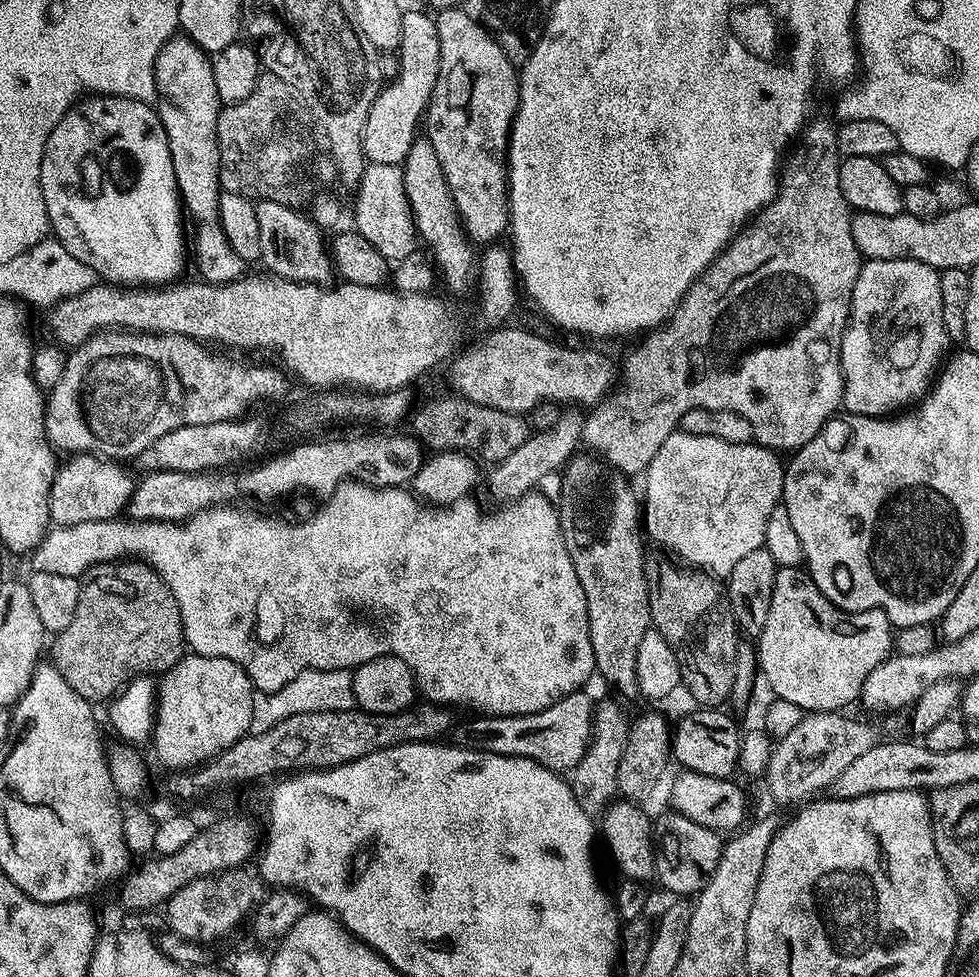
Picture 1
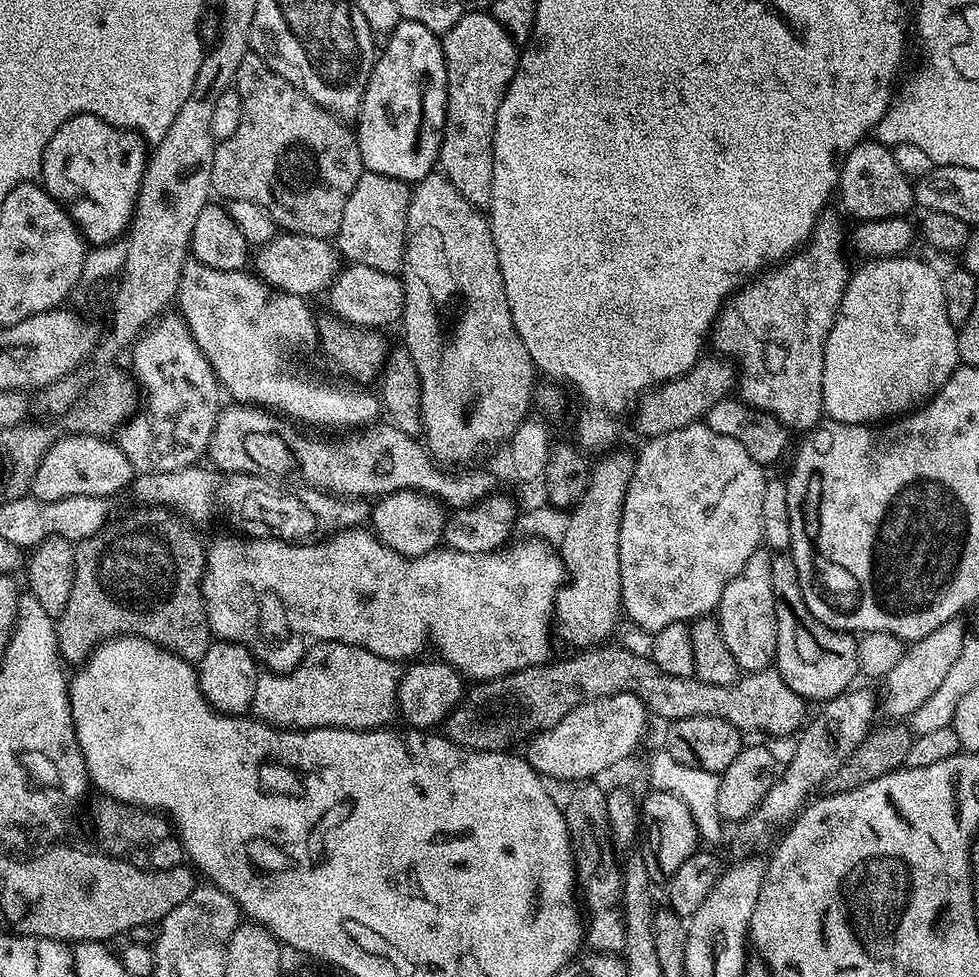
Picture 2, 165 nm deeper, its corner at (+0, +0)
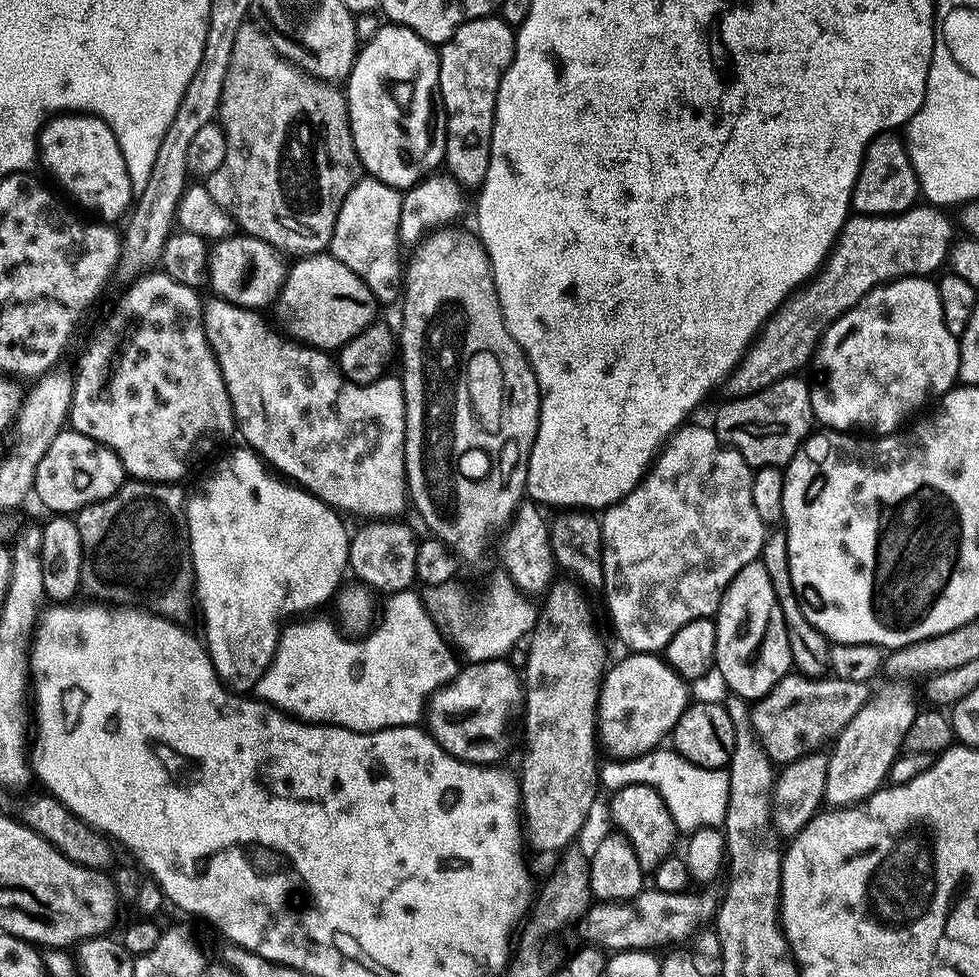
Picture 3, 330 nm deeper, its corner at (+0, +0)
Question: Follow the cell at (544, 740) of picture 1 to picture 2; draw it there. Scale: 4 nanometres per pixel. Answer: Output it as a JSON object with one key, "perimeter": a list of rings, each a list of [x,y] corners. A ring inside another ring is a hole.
{"perimeter":[[[619,692],[601,700],[586,702],[570,710],[562,722],[545,728],[527,741],[528,765],[549,781],[591,781],[600,771],[633,755],[632,751],[643,742],[648,732],[648,720],[650,713],[647,706],[632,692]]]}

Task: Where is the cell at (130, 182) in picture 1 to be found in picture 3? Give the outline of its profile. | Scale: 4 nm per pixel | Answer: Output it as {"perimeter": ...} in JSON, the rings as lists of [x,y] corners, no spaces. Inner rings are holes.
{"perimeter":[[[56,114],[40,129],[38,160],[44,168],[81,204],[97,212],[104,222],[116,222],[134,203],[134,186],[126,174],[122,150],[110,126],[91,114]]]}

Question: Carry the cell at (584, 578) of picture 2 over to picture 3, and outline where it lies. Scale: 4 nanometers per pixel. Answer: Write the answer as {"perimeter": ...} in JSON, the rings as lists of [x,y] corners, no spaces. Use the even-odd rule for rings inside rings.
{"perimeter":[[[567,582],[568,584],[553,583],[547,591],[546,597],[543,599],[543,606],[539,609],[536,618],[536,627],[532,629],[527,637],[526,645],[528,644],[528,657],[524,660],[524,668],[522,667],[522,683],[524,686],[524,740],[526,746],[524,748],[524,756],[522,758],[522,768],[518,771],[518,783],[520,786],[520,804],[521,804],[521,825],[522,836],[525,843],[538,852],[556,852],[558,850],[565,851],[578,835],[582,824],[592,806],[596,804],[596,788],[599,785],[599,761],[596,762],[596,744],[598,748],[598,709],[600,685],[606,671],[606,663],[604,664],[604,644],[600,641],[600,636],[596,633],[596,628],[592,625],[592,614],[588,610],[588,604],[584,601],[575,583]]]}

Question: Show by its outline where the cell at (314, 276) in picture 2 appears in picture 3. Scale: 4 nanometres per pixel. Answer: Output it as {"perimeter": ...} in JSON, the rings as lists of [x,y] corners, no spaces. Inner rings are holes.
{"perimeter":[[[231,234],[215,241],[208,254],[207,287],[213,288],[221,300],[236,304],[239,308],[264,310],[276,300],[284,283],[286,273],[285,257],[253,236]]]}

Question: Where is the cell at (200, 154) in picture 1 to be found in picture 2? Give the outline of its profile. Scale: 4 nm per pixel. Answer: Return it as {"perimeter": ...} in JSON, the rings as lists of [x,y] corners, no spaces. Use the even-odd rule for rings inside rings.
{"perimeter":[[[189,258],[178,282],[175,303],[180,304],[179,315],[187,322],[194,342],[216,371],[216,378],[223,391],[227,395],[229,392],[235,403],[267,408],[269,412],[279,414],[297,425],[309,424],[312,428],[364,430],[381,419],[382,404],[373,393],[372,397],[368,390],[352,382],[319,380],[298,368],[296,355],[308,352],[312,347],[315,349],[318,344],[318,322],[312,318],[312,308],[308,305],[311,303],[305,297],[278,292],[251,271],[214,270]]]}

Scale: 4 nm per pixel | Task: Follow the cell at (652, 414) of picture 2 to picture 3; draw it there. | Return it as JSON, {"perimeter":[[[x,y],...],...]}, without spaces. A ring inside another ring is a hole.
{"perimeter":[[[913,206],[894,216],[849,215],[824,267],[769,318],[758,339],[728,376],[727,395],[735,398],[758,394],[758,390],[778,382],[783,376],[799,373],[799,368],[807,369],[829,326],[878,285],[901,280],[904,276],[928,278],[939,273],[954,245],[952,220],[944,213],[947,211],[939,207],[920,207]]]}

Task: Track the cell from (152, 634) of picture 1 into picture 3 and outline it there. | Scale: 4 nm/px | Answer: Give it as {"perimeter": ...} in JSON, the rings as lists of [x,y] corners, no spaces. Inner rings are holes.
{"perimeter":[[[162,482],[160,490],[148,488],[148,486],[126,486],[123,484],[114,494],[110,494],[110,498],[99,500],[93,504],[87,504],[85,508],[81,508],[75,513],[74,519],[78,526],[78,534],[82,534],[82,578],[80,583],[83,591],[89,592],[89,597],[95,598],[100,602],[143,602],[149,609],[155,610],[159,615],[166,617],[168,620],[177,622],[187,621],[188,611],[194,608],[194,577],[192,574],[192,551],[188,549],[188,522],[186,519],[186,492],[179,483],[172,482],[172,490],[162,490]],[[136,496],[140,496],[140,500],[148,500],[150,502],[160,502],[158,508],[150,504],[150,508],[122,508],[122,502],[128,500],[138,500]]]}

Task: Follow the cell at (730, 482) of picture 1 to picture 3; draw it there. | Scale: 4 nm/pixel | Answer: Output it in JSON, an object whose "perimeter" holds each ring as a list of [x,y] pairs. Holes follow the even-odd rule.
{"perimeter":[[[685,423],[669,436],[668,443],[661,448],[660,455],[652,461],[652,467],[648,469],[640,485],[630,490],[630,494],[622,497],[618,503],[603,509],[602,519],[599,521],[603,544],[601,550],[601,566],[604,575],[602,595],[608,603],[608,616],[612,619],[612,628],[616,631],[617,638],[632,652],[663,653],[667,649],[670,638],[674,638],[674,634],[678,634],[678,630],[682,630],[686,622],[715,617],[720,608],[720,596],[730,586],[734,574],[738,574],[742,566],[757,560],[764,545],[766,525],[762,522],[762,518],[758,518],[758,509],[754,506],[753,468],[744,461],[742,454],[738,454],[738,450],[729,448],[723,440],[719,440],[711,427],[703,428],[700,424],[692,423]]]}

